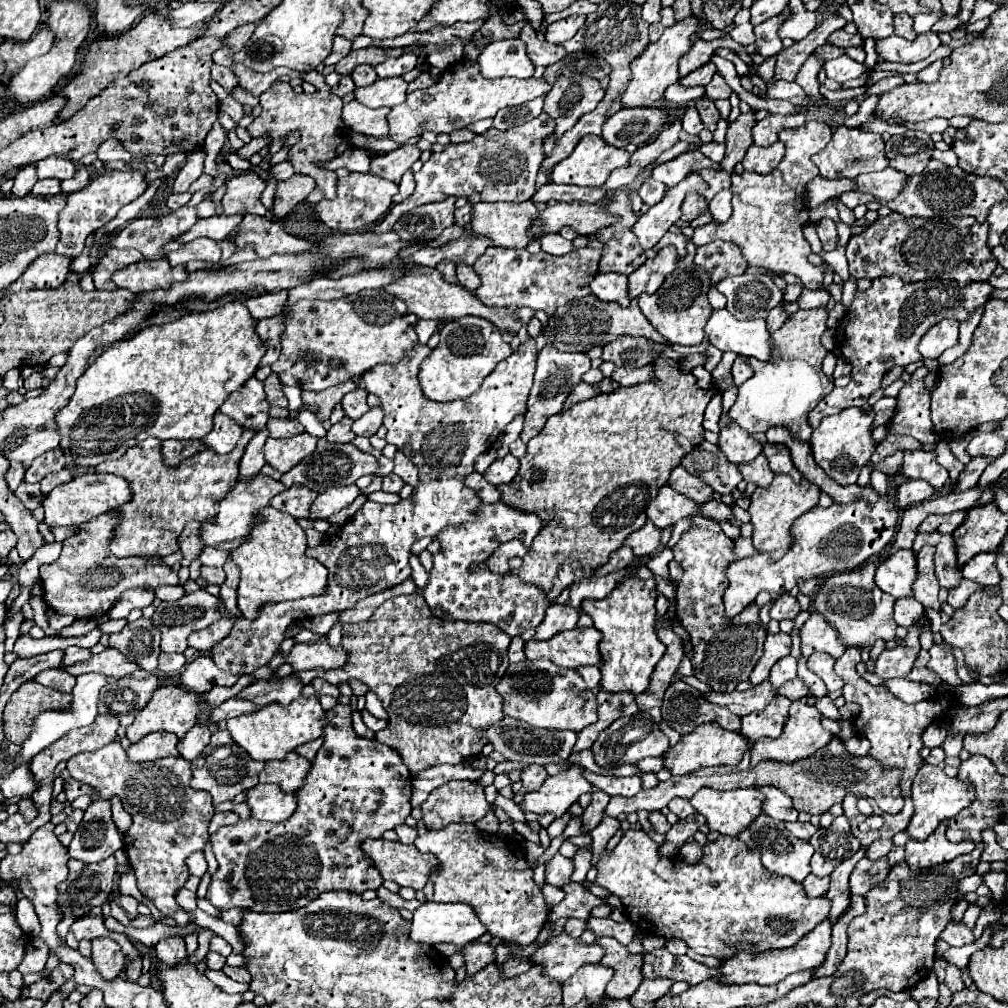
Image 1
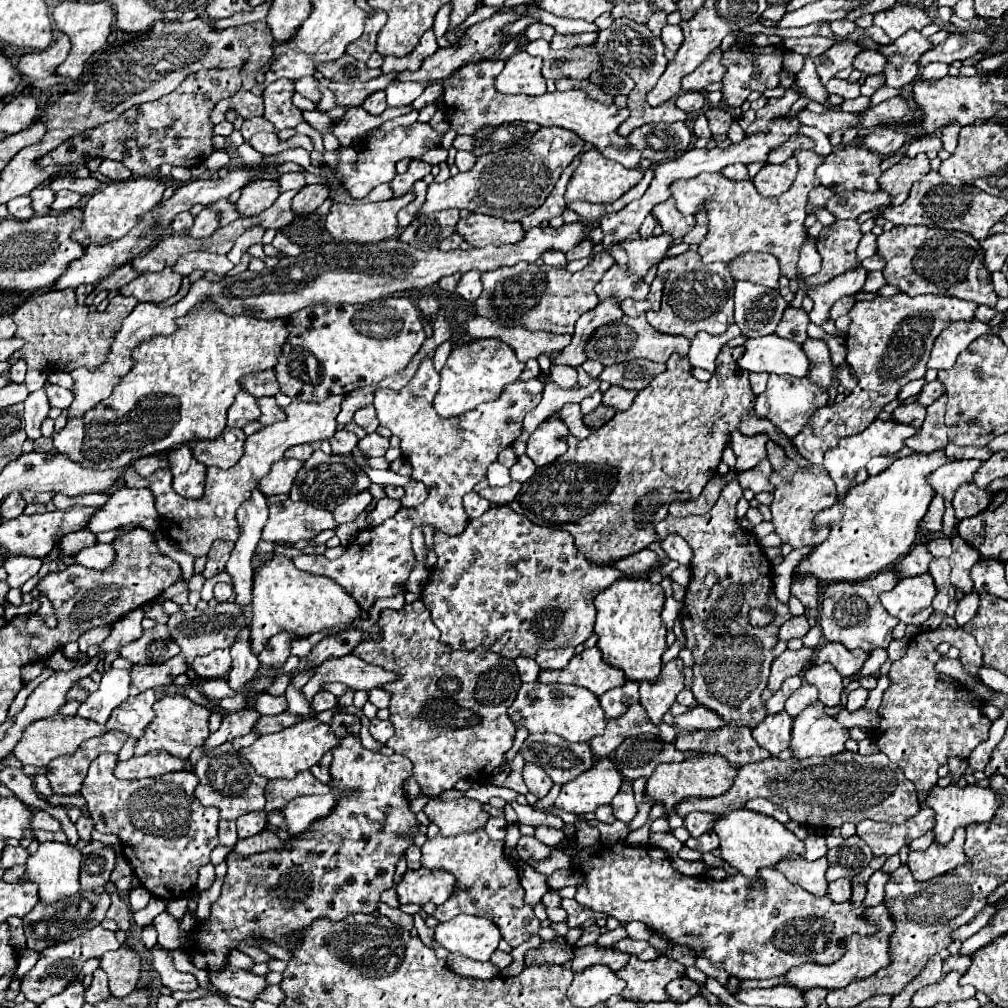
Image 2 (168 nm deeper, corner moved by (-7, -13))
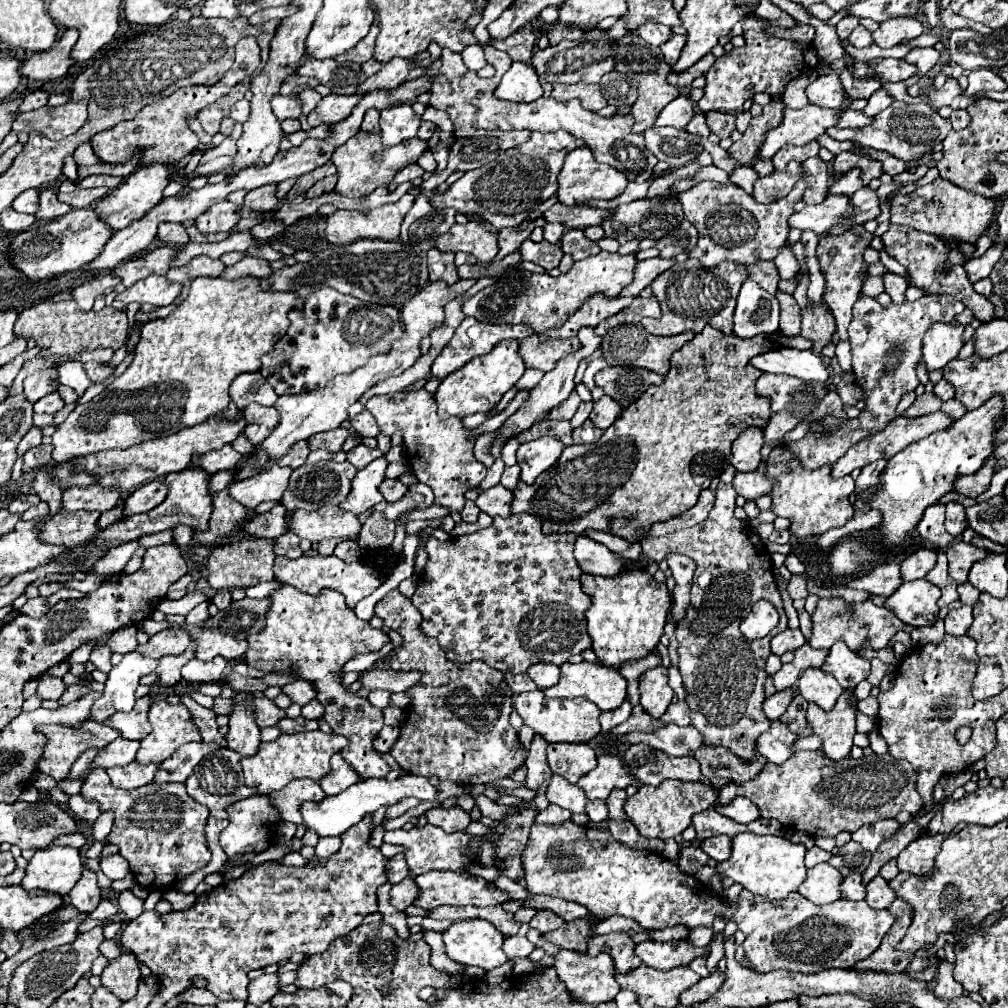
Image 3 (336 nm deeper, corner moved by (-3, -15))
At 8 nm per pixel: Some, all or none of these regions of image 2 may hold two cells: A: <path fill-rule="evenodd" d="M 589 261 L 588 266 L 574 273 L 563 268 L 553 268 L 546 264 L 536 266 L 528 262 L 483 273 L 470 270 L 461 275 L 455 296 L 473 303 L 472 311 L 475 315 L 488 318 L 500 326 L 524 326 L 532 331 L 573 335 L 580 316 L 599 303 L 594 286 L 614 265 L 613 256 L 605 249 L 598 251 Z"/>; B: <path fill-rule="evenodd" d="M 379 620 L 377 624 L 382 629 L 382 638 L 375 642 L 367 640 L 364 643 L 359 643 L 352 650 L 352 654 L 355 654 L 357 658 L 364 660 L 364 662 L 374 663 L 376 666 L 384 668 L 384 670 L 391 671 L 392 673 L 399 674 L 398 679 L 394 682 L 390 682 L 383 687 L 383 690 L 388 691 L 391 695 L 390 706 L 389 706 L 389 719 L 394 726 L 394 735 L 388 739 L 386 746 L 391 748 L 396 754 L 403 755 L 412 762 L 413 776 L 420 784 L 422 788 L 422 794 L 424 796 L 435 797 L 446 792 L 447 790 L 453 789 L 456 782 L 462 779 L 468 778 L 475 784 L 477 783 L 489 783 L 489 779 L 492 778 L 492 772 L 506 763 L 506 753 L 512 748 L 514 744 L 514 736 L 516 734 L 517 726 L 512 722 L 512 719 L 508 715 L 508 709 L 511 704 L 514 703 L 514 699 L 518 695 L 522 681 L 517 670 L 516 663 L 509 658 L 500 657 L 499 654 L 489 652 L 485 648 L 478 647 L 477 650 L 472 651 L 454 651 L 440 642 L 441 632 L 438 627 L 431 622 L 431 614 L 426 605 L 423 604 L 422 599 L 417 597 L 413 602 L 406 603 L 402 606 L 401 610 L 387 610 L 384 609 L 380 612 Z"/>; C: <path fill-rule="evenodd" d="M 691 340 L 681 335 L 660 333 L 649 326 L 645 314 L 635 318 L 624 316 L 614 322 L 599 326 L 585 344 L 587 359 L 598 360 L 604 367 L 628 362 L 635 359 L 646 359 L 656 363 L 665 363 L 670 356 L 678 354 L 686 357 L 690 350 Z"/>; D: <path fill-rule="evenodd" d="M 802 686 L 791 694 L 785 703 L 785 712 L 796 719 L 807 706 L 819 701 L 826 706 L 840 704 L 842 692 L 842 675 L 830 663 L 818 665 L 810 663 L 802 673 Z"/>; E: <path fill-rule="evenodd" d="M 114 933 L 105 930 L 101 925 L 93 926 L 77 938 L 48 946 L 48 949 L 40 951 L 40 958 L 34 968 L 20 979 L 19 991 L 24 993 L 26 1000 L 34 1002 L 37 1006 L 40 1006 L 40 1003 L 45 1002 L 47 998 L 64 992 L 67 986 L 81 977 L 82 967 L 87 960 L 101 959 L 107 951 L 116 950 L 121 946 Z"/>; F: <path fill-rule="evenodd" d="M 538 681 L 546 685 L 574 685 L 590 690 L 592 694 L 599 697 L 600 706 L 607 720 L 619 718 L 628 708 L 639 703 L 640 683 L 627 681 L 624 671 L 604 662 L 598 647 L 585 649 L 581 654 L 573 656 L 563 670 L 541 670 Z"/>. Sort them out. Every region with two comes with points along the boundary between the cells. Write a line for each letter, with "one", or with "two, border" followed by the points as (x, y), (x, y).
A: two, border (482, 273), (480, 275), (482, 289), (473, 302)
B: one
C: one
D: two, border (804, 681), (807, 681), (817, 690), (818, 700)
E: one
F: two, border (627, 681), (622, 685), (608, 689), (598, 696)

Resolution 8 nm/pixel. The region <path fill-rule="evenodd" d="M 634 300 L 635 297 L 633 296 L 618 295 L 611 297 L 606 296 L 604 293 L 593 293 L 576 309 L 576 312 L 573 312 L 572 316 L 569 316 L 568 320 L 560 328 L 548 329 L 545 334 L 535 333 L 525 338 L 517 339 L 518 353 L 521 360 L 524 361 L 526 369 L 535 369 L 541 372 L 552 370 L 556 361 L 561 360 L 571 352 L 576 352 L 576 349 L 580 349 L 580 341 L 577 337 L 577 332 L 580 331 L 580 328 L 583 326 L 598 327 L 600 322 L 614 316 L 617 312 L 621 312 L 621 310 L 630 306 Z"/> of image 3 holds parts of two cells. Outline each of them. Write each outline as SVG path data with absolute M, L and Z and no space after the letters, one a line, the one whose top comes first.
M604 293L591 294L572 316L564 322L563 326L548 329L545 334L540 334L543 339L564 339L577 336L583 326L598 327L600 322L621 312L634 302L633 296L606 296Z
M540 333L530 334L517 339L518 353L526 369L548 372L554 368L556 361L580 349L577 336L564 339L543 339Z

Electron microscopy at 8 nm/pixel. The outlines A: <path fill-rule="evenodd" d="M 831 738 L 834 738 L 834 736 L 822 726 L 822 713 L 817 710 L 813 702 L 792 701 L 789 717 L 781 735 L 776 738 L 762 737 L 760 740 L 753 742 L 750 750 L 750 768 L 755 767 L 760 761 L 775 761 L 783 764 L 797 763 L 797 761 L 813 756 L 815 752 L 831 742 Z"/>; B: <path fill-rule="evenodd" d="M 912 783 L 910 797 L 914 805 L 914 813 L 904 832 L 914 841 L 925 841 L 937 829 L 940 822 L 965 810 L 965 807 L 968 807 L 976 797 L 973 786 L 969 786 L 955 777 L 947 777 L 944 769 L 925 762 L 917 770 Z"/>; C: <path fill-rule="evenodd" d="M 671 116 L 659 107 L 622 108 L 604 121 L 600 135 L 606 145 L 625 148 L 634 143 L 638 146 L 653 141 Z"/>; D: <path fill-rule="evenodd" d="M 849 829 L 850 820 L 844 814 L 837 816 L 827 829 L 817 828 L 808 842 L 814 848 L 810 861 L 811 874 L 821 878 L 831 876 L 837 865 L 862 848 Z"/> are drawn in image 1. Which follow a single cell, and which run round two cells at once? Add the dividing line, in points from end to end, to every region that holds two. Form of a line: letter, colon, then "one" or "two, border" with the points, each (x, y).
A: one
B: one
C: one
D: one

